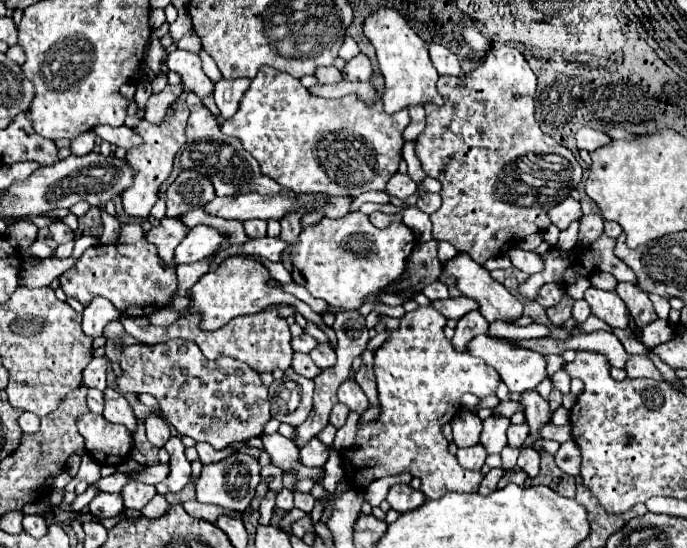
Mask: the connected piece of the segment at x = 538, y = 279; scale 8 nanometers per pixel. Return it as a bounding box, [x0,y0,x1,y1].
[520,233,636,299]

